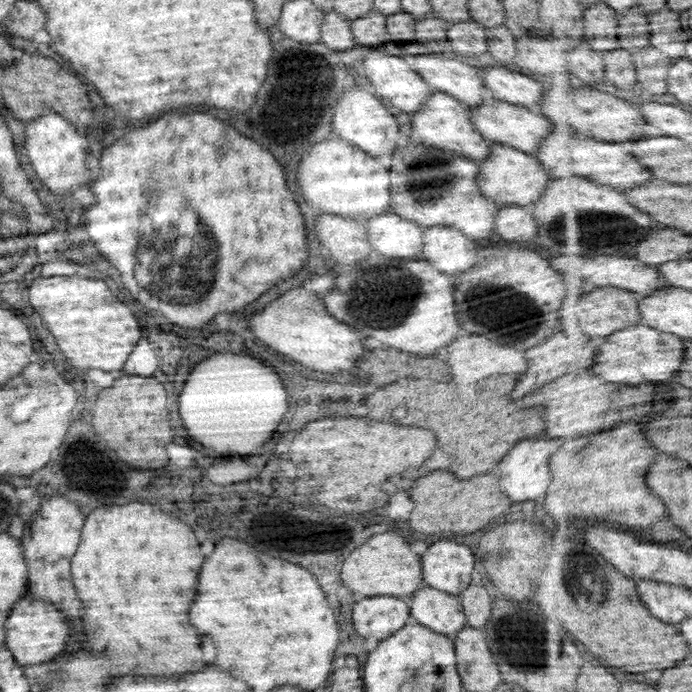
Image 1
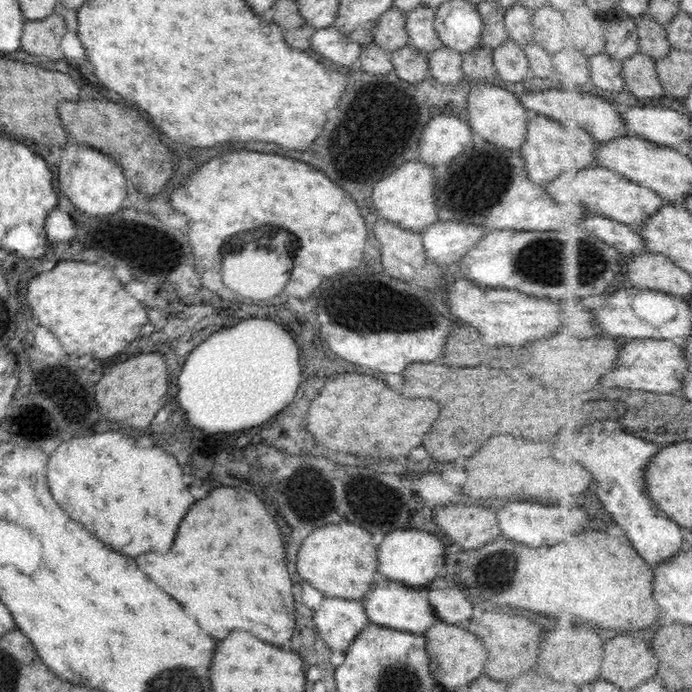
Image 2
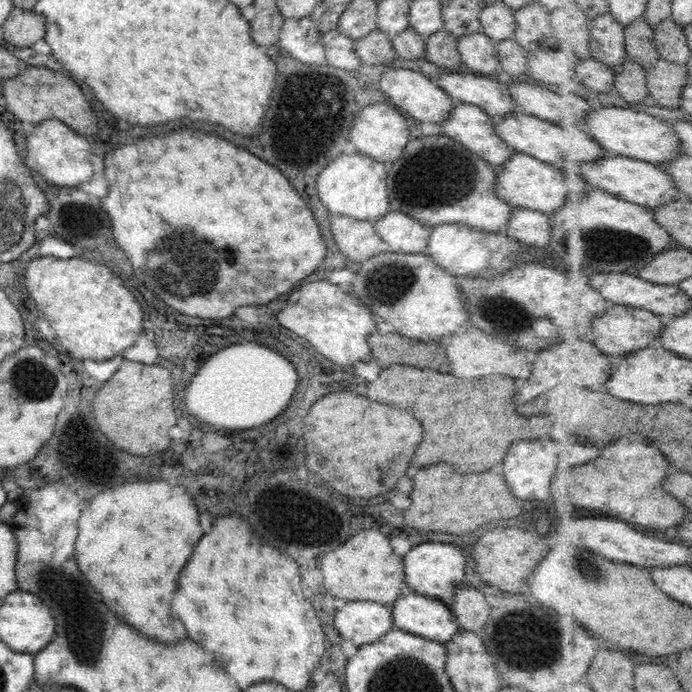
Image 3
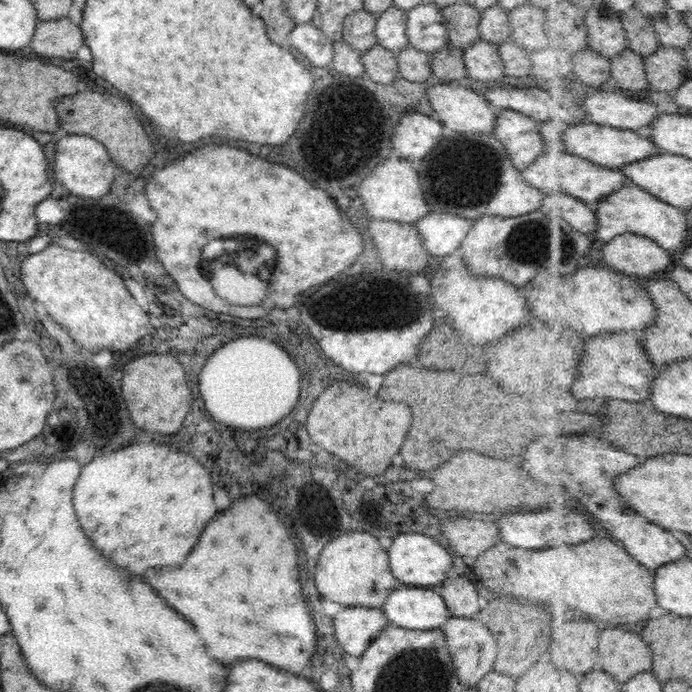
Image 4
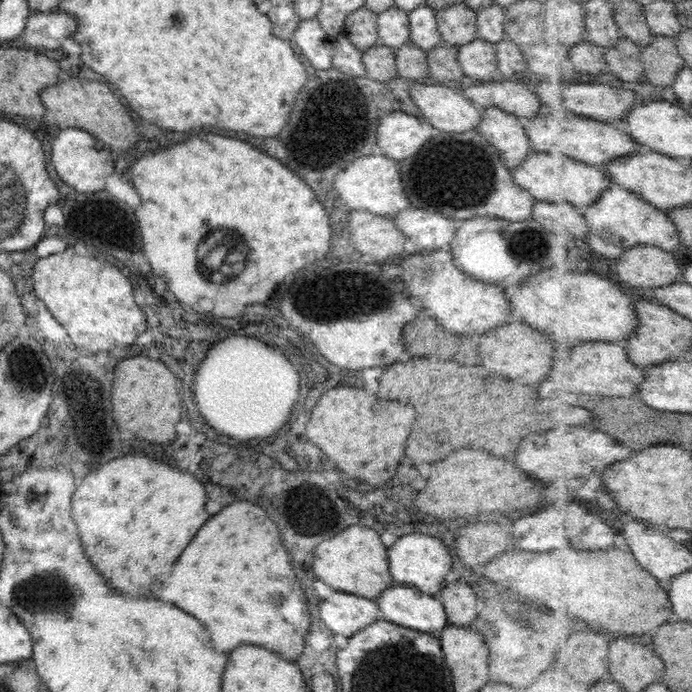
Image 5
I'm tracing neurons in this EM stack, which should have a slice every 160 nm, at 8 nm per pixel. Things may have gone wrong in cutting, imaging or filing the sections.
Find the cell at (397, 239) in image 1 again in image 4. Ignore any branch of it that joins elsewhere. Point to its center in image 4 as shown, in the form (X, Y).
(442, 234)

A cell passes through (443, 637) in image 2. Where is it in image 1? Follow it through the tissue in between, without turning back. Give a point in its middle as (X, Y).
(479, 674)

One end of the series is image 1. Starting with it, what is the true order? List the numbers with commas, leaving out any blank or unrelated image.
1, 3, 5, 4, 2

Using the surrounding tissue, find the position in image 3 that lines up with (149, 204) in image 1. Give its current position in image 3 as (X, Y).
(149, 198)

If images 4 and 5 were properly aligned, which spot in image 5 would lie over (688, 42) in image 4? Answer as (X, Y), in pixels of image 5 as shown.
(686, 35)

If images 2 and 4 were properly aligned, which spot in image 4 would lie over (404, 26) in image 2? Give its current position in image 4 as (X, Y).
(377, 32)

